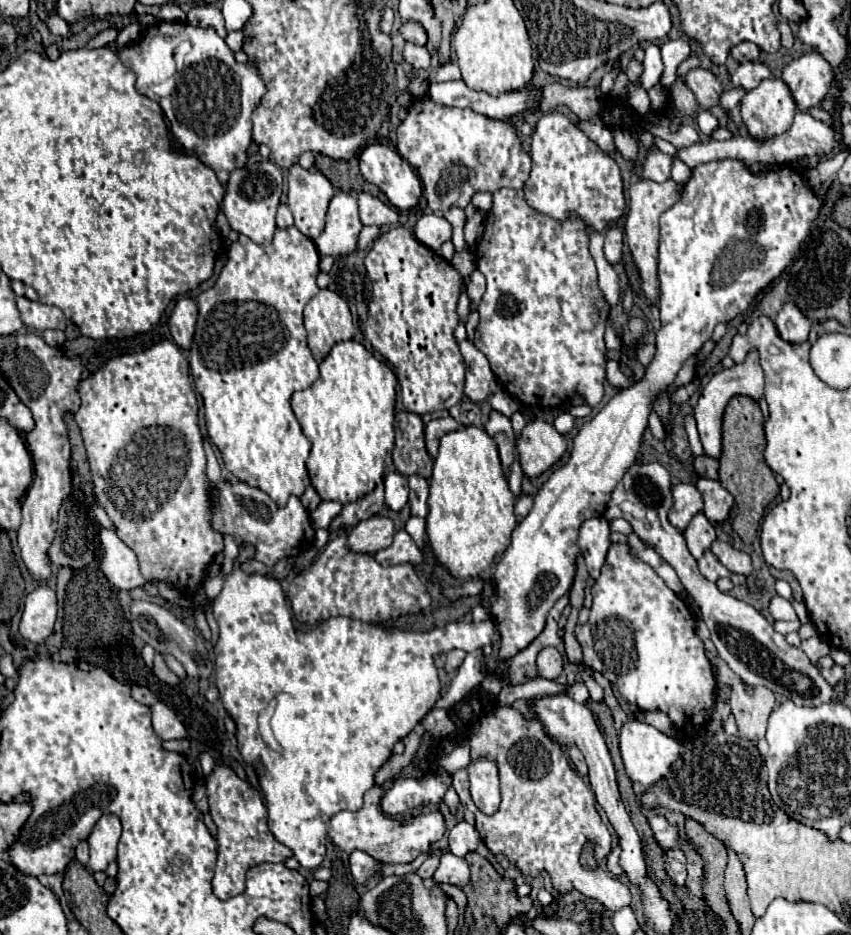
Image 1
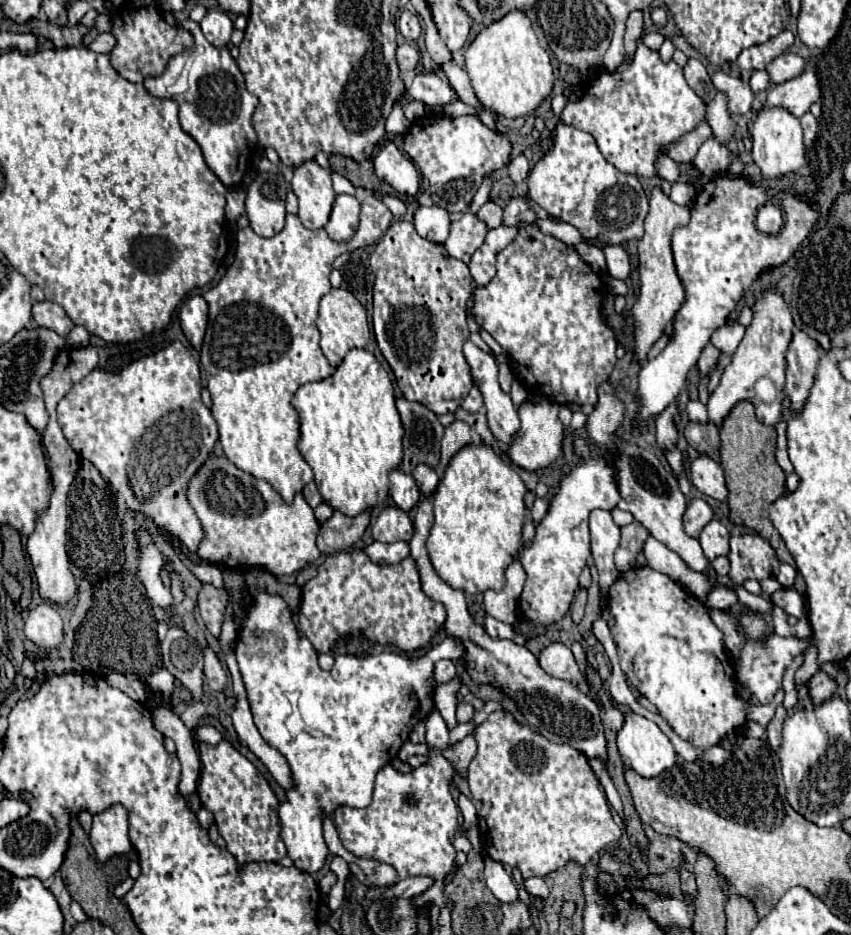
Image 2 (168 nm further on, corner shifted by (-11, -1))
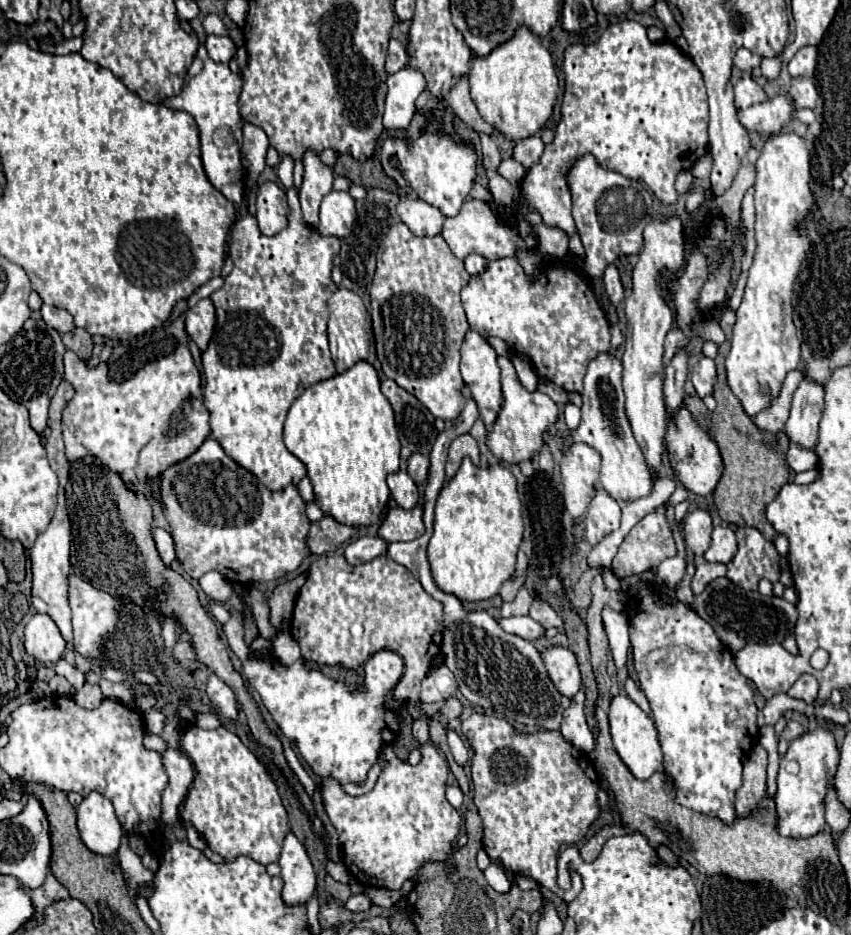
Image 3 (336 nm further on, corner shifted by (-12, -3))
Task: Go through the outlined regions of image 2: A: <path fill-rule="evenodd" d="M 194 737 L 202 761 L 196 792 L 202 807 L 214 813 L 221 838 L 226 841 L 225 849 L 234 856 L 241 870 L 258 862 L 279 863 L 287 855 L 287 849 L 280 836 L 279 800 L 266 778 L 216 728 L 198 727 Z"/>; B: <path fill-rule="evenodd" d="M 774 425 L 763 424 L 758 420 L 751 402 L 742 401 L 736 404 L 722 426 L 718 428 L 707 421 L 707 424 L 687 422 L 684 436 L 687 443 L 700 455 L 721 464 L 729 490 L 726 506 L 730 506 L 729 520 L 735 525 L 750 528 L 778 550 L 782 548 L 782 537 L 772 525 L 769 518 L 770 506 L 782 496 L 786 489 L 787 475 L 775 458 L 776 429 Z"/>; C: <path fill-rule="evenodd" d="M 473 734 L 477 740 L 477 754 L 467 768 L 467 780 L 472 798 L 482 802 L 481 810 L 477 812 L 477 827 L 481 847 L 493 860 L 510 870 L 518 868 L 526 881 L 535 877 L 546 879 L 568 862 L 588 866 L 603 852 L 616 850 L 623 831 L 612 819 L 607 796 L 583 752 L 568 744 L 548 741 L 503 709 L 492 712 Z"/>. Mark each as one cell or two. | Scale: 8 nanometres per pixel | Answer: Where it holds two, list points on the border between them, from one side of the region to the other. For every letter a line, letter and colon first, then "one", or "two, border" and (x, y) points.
A: two, border (222, 738), (215, 745), (196, 742)
B: two, border (719, 428), (719, 446), (721, 463)
C: one

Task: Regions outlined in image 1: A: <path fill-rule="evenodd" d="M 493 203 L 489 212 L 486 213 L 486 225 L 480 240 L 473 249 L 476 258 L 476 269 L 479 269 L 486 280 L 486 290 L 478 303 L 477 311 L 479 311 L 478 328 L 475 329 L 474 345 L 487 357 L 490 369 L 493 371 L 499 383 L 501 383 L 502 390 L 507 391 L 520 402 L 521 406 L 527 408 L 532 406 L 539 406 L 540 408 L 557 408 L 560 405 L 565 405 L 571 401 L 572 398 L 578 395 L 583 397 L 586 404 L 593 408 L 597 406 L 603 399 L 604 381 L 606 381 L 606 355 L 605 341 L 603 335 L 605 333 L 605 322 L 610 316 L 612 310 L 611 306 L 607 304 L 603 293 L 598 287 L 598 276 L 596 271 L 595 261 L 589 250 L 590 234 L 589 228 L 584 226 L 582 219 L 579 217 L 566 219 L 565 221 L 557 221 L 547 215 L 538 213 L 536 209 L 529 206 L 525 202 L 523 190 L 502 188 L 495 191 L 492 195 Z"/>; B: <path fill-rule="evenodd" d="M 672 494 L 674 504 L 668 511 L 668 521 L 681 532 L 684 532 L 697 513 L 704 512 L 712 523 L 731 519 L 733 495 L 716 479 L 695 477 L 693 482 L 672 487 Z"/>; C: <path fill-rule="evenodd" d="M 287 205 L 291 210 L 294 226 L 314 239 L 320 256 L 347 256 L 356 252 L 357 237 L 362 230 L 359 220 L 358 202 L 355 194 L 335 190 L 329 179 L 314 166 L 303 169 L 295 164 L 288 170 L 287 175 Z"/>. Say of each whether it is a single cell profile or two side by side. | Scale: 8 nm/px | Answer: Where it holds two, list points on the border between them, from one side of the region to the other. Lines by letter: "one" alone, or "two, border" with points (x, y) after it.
A: one
B: two, border (693, 482), (702, 499), (704, 511)
C: two, border (335, 190), (327, 205), (324, 227), (314, 240)

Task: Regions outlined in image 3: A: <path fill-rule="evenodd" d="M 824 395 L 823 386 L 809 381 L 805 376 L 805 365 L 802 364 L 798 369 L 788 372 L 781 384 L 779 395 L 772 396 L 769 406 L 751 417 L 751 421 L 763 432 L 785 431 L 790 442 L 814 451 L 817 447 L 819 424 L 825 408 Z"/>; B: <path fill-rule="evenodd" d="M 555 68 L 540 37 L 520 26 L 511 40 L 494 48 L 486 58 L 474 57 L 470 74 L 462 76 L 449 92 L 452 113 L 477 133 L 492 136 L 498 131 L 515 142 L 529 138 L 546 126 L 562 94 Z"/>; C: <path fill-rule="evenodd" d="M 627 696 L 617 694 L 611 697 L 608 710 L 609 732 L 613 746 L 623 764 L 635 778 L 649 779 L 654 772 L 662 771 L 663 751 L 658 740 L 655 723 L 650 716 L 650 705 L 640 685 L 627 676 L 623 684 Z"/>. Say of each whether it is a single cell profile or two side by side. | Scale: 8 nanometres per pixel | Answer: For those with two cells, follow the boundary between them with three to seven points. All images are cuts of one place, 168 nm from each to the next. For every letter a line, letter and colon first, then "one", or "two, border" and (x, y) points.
A: two, border (798, 368), (802, 376), (792, 394), (788, 417), (784, 423), (784, 430)
B: two, border (468, 75), (469, 97), (477, 112), (495, 130)
C: two, border (627, 696), (638, 705), (649, 715)

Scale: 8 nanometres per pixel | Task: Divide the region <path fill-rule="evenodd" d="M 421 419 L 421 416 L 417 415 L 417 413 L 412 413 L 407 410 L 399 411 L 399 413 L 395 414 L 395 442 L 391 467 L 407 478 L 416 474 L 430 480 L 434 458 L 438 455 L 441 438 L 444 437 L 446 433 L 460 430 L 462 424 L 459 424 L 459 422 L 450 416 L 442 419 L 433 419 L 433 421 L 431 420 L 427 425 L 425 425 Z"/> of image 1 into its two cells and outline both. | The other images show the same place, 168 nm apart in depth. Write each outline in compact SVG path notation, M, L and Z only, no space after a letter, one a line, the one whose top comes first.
M407 410L395 414L395 442L392 469L409 478L416 474L430 480L434 458L429 456L425 442L425 424L421 416Z
M446 417L442 419L433 419L430 423L425 425L425 442L426 449L431 458L435 458L438 455L439 444L442 437L446 433L452 433L462 428L462 424L455 421L453 417Z

